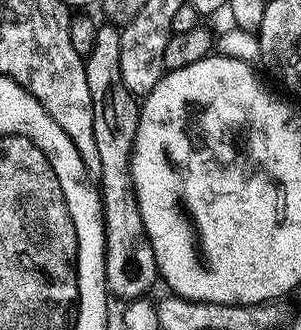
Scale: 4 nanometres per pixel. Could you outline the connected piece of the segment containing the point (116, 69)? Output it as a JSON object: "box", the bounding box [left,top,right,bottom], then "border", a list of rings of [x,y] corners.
{"box":[85,24,160,303],"border":[[[109,24],[99,25],[96,32],[96,45],[85,58],[86,75],[88,76],[88,92],[92,92],[92,125],[96,131],[96,148],[100,152],[100,193],[102,195],[102,211],[106,219],[106,288],[123,303],[133,298],[145,298],[151,292],[154,281],[160,278],[160,263],[156,260],[154,249],[150,243],[148,232],[144,228],[144,220],[140,216],[138,200],[134,197],[134,176],[130,168],[130,155],[134,150],[134,136],[138,127],[139,99],[124,84],[124,76],[120,72],[120,40],[122,30]]]}

